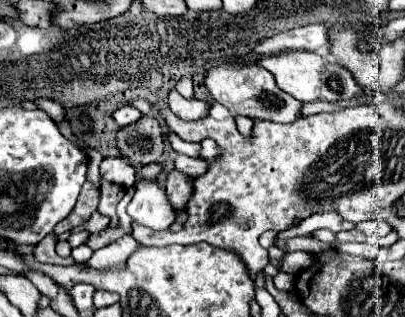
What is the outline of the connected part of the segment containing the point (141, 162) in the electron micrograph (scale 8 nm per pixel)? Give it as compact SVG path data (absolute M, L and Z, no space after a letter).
M143 116L137 124L117 130L117 150L135 166L145 166L161 158L163 132L153 116Z

